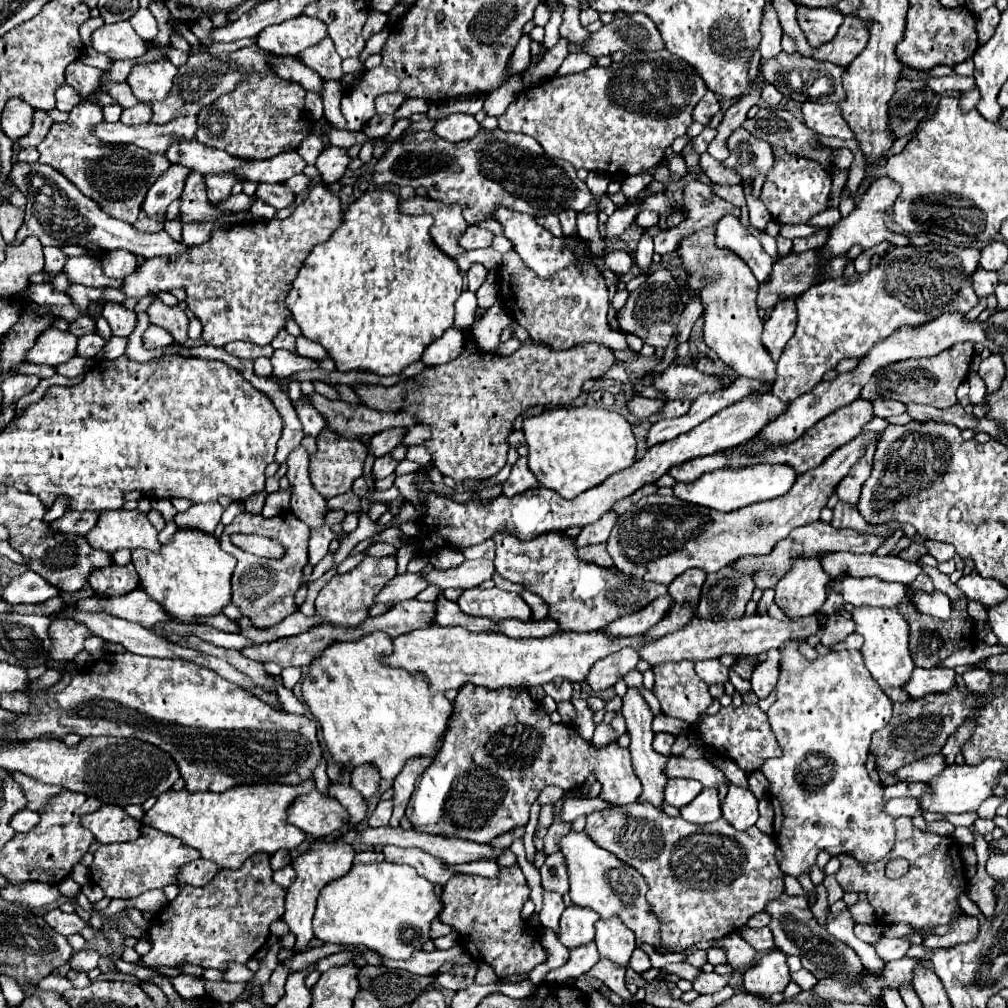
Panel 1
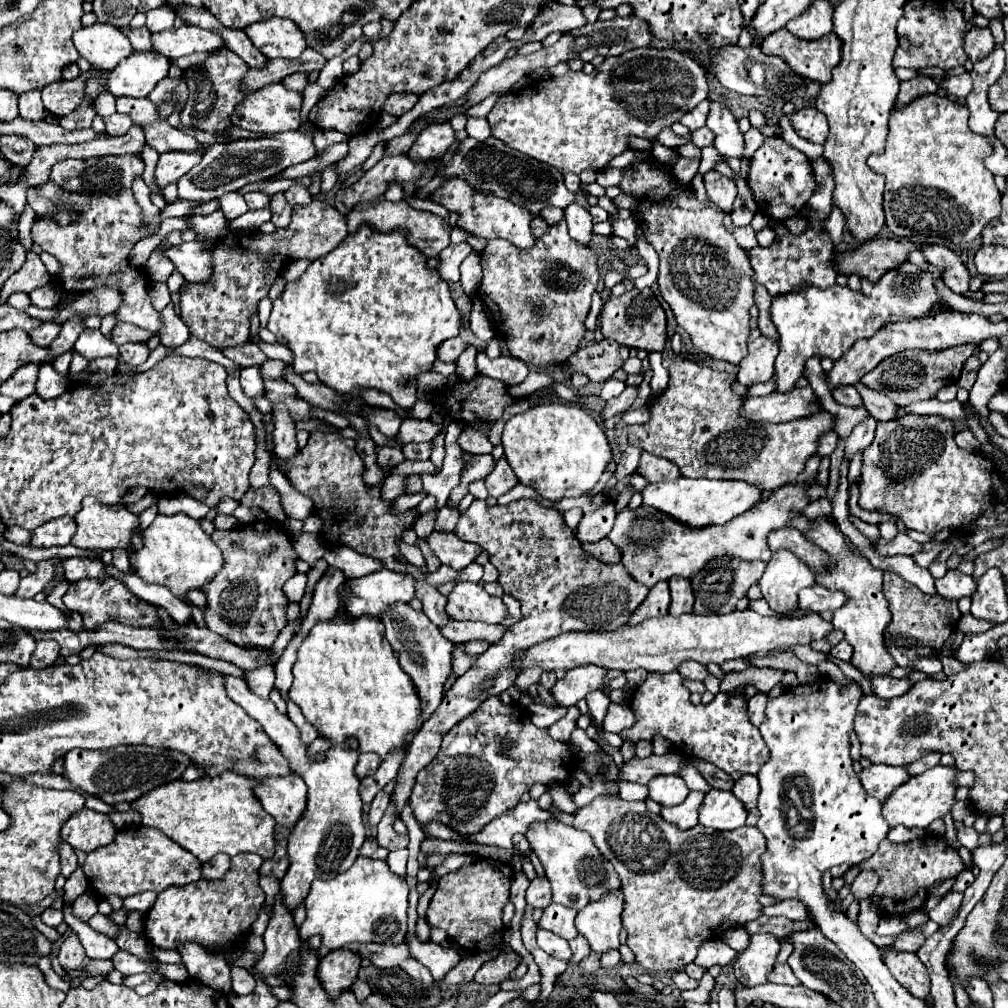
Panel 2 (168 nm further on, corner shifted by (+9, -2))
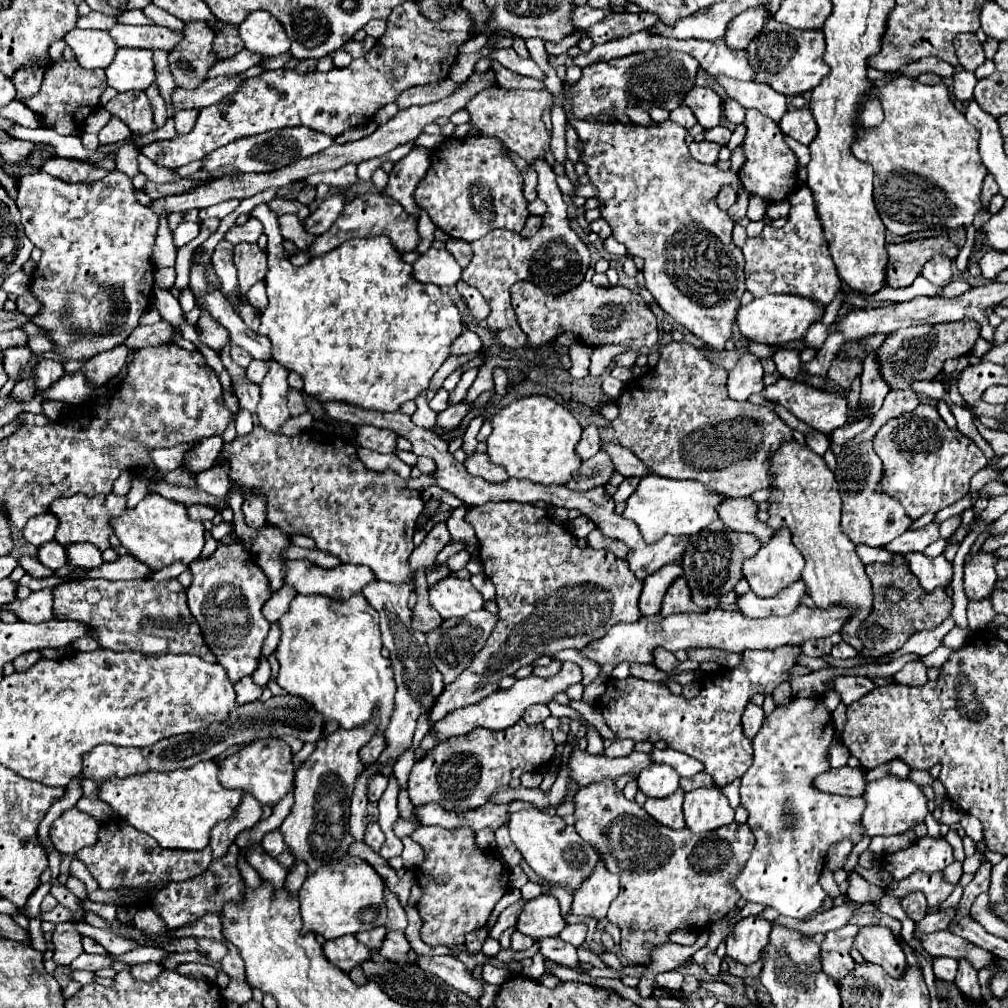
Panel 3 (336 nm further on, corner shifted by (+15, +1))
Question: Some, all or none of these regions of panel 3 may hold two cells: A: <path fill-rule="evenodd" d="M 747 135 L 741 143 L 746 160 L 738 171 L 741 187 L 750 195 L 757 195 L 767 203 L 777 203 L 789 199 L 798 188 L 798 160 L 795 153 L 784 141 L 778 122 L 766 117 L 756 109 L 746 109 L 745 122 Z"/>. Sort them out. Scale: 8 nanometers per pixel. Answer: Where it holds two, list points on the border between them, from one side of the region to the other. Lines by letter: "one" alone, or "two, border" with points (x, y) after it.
A: one

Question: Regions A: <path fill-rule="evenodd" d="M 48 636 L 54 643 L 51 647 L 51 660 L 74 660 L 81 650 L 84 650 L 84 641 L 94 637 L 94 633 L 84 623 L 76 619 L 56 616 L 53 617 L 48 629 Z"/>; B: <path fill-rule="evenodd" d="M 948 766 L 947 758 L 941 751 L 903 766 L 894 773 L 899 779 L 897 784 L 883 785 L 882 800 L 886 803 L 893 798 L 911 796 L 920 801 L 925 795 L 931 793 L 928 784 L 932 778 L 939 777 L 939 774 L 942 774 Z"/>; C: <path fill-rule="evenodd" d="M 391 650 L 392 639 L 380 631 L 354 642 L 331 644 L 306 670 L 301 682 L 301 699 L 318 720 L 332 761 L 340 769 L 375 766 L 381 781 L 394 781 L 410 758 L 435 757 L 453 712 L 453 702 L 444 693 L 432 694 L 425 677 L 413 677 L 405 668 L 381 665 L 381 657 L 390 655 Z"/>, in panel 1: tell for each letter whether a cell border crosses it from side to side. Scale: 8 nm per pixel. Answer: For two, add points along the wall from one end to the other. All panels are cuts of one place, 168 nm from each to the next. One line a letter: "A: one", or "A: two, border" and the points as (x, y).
A: one
B: two, border (899, 781), (924, 781), (927, 784)
C: one

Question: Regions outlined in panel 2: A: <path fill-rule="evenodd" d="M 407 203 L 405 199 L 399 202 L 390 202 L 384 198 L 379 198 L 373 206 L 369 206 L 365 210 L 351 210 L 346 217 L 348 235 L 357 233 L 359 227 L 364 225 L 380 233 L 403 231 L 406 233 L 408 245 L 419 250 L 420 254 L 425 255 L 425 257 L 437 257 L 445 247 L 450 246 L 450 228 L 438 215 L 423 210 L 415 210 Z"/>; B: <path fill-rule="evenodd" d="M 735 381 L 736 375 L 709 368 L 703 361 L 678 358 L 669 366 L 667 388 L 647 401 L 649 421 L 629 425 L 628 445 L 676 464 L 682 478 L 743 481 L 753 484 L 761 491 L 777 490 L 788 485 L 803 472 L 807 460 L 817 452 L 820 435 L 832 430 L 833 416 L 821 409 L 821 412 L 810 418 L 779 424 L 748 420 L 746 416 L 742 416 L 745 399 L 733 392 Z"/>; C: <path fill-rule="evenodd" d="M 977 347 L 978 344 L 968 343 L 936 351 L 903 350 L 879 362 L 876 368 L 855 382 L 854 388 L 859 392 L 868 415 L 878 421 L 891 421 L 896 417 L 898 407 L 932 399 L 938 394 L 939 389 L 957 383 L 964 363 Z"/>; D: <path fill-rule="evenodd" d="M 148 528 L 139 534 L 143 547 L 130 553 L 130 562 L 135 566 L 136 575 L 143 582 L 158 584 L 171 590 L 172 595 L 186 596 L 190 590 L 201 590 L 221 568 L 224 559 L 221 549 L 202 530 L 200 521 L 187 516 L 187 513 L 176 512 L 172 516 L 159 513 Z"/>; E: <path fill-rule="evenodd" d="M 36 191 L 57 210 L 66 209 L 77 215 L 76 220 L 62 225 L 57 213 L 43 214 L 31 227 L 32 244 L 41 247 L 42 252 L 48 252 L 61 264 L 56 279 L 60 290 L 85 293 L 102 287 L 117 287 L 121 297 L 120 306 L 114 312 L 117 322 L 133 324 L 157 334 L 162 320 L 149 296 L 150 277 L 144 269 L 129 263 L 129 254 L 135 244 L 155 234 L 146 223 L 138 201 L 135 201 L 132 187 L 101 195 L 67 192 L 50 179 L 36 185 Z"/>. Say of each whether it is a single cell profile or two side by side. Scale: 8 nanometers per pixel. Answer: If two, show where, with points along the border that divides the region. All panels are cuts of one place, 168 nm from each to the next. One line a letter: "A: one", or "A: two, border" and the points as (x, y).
A: one
B: one
C: two, border (860, 378), (872, 389), (882, 391), (898, 406)
D: one
E: one

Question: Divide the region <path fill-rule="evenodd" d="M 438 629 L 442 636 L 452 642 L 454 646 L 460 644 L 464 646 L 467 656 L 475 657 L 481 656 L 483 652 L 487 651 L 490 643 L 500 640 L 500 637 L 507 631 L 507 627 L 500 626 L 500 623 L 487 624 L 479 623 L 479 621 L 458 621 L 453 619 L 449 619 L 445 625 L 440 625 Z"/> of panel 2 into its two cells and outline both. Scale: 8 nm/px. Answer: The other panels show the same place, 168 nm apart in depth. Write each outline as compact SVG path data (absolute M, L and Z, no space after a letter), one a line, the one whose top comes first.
M449 619L445 625L438 627L442 636L454 646L471 640L488 640L488 643L500 640L507 627L497 624L479 623L479 621L458 621Z
M480 639L462 642L461 645L464 646L464 651L466 651L467 656L479 657L483 652L487 651L490 643L488 643L488 640Z

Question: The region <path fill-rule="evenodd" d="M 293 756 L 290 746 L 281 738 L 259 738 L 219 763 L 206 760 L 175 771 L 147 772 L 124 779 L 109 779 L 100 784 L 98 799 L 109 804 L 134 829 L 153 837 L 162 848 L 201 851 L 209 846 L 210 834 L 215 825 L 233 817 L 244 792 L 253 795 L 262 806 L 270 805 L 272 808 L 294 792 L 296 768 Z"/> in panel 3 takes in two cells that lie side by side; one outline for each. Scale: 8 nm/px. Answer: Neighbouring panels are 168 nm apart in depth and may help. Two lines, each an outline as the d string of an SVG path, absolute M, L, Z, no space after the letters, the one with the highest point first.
M259 738L220 761L219 782L226 789L238 789L253 795L262 806L275 808L285 796L294 792L295 766L290 746L281 738Z
M206 760L175 771L109 779L100 784L98 799L109 804L134 829L153 837L162 848L201 851L209 846L215 825L233 817L244 794L223 787L219 773L219 764Z

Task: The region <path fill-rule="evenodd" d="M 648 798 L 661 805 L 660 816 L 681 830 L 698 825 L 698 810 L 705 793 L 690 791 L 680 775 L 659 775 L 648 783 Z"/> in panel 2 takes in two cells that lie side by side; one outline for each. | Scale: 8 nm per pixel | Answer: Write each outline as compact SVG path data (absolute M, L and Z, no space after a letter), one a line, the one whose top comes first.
M659 775L648 783L648 798L662 807L678 806L689 795L689 788L680 775Z
M689 791L685 801L678 806L661 807L660 816L681 830L690 830L698 825L698 810L703 803L704 796L703 792Z

